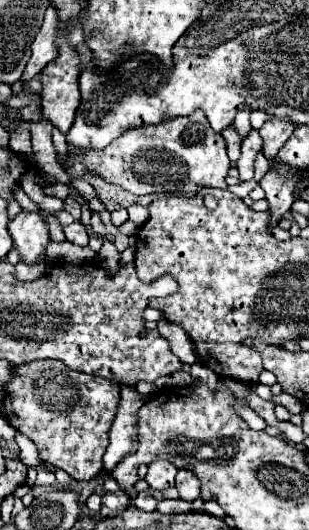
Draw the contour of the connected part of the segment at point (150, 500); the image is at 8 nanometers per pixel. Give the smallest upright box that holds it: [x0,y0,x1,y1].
[133,491,157,511]

